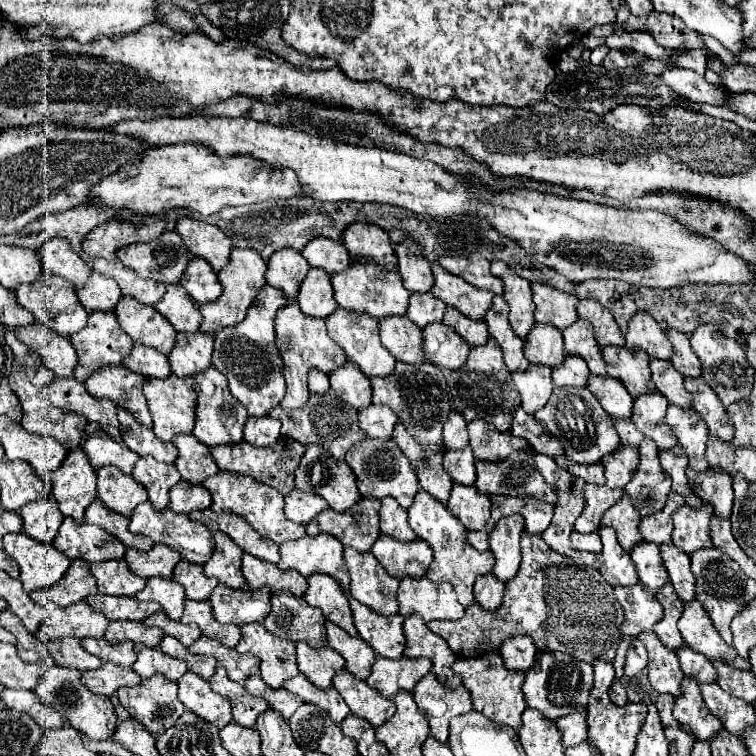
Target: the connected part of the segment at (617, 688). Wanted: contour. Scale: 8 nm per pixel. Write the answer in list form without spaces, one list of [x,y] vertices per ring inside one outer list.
[[[613,681],[613,685],[609,687],[609,699],[611,699],[615,705],[619,705],[619,707],[627,705],[627,691],[625,691],[625,687],[621,685],[621,681]]]

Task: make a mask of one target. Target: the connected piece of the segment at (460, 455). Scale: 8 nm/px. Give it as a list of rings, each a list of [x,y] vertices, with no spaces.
[[[461,449],[461,451],[445,451],[443,455],[443,469],[447,475],[459,483],[459,485],[473,485],[475,483],[475,457],[473,451]]]

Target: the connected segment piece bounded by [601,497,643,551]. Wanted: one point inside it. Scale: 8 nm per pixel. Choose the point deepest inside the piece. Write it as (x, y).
(623, 517)

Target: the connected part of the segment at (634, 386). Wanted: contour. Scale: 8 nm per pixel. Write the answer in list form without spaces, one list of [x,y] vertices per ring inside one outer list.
[[[609,345],[603,349],[603,359],[607,363],[609,377],[623,381],[623,385],[629,389],[633,397],[657,391],[657,387],[651,381],[649,355],[645,351]]]

